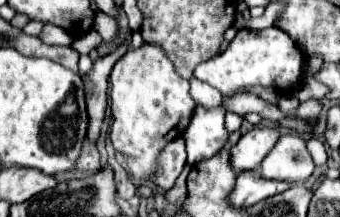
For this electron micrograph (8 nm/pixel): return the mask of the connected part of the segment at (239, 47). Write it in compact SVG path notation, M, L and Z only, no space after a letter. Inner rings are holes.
M276 26L266 30L244 28L236 34L236 38L228 44L228 48L222 54L196 66L194 76L203 82L208 82L222 92L222 96L234 96L240 90L252 86L274 88L276 92L290 94L300 84L304 62L306 62L304 52L284 30Z

